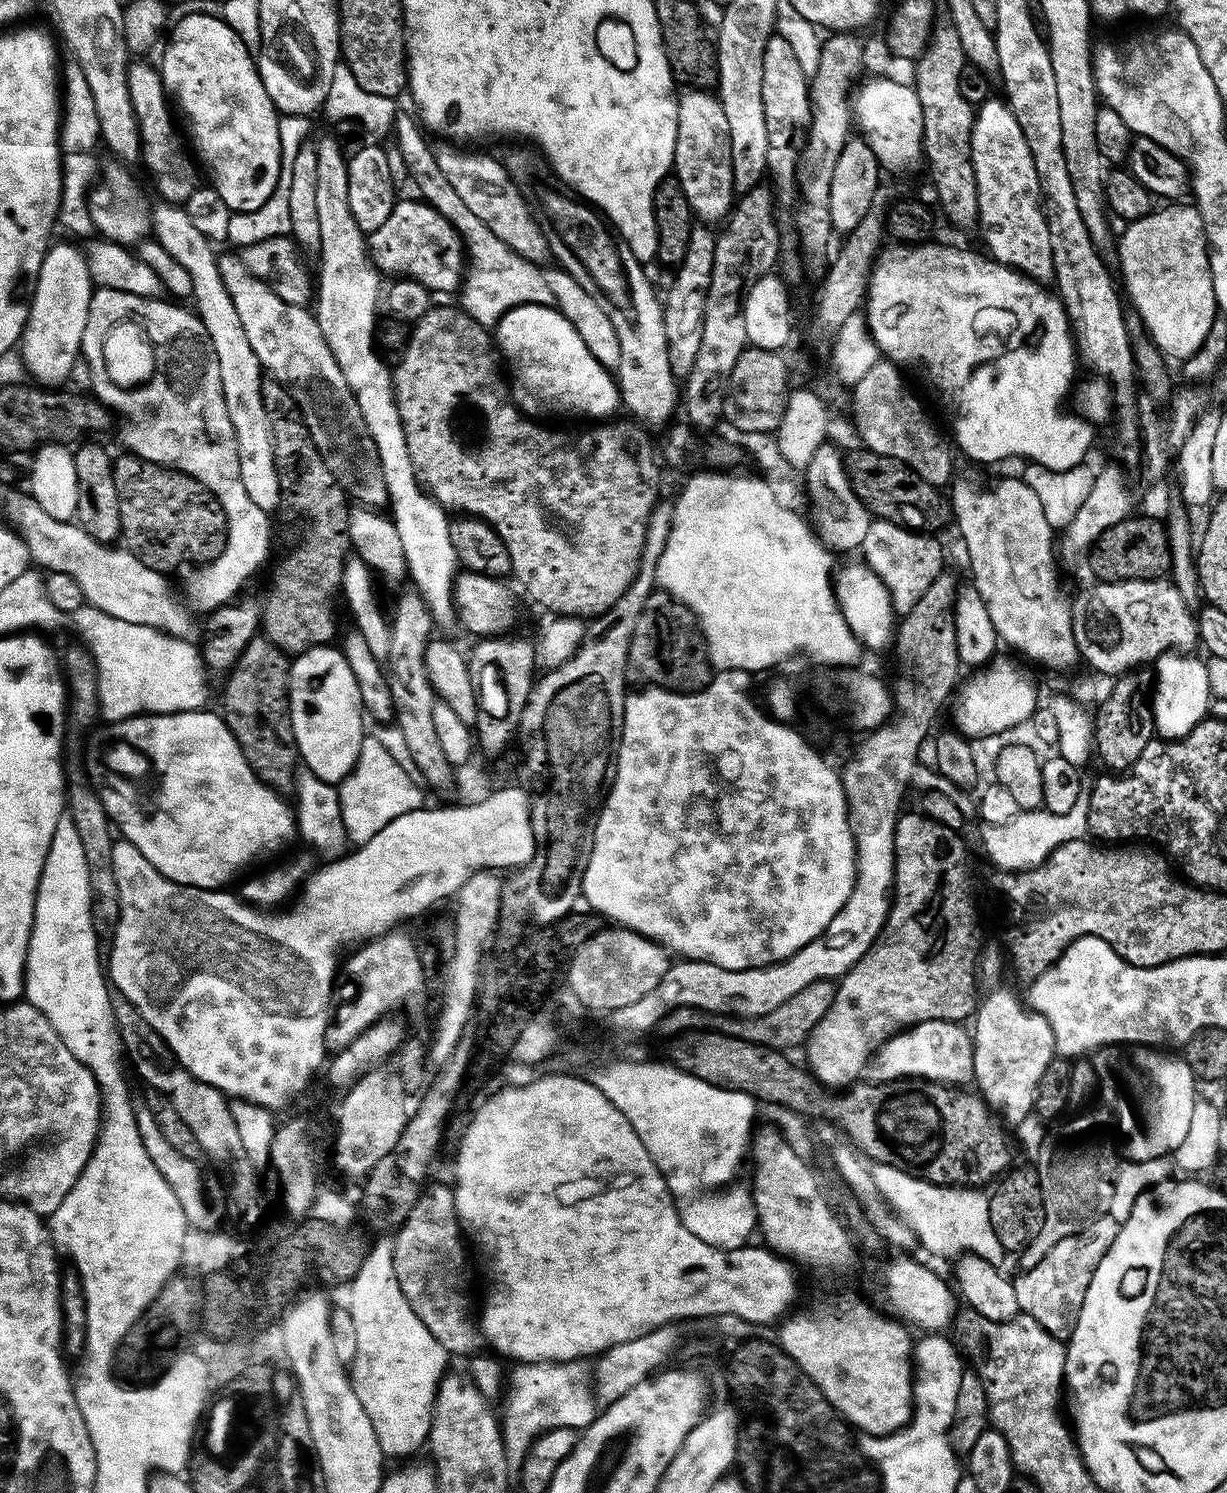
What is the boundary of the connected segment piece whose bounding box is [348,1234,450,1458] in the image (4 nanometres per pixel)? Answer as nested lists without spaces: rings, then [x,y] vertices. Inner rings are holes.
[[[390,1234],[379,1236],[382,1237],[375,1242],[369,1253],[368,1251],[365,1253],[358,1272],[351,1279],[353,1282],[348,1309],[354,1319],[359,1349],[374,1356],[368,1362],[370,1372],[365,1375],[353,1375],[352,1389],[362,1403],[363,1409],[366,1410],[371,1425],[374,1426],[379,1448],[383,1450],[385,1457],[392,1458],[392,1456],[408,1456],[425,1445],[428,1432],[432,1428],[432,1406],[435,1403],[436,1389],[447,1373],[446,1366],[448,1360],[450,1361],[450,1354],[426,1329],[425,1323],[411,1309],[406,1296],[402,1294],[401,1287],[398,1286],[393,1264],[395,1237]]]

